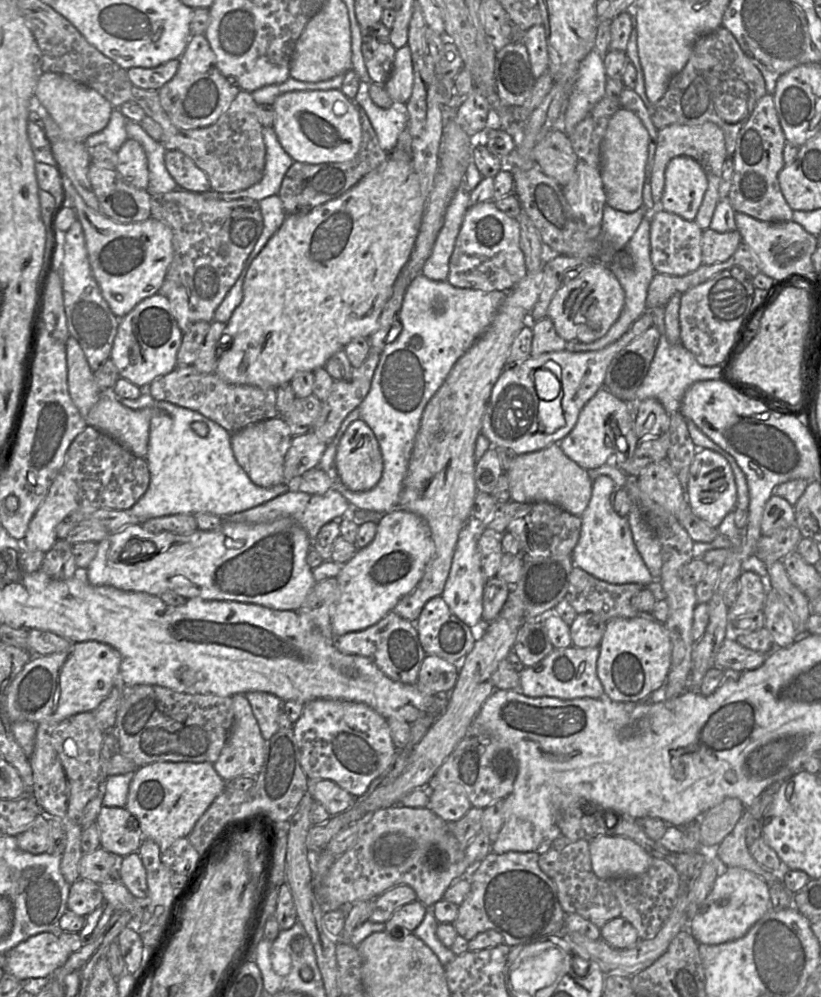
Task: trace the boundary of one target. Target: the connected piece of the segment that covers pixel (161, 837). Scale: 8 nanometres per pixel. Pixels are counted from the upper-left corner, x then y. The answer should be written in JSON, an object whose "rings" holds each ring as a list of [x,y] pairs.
{"rings":[[[153,762],[138,768],[129,785],[125,808],[138,822],[143,839],[154,841],[165,851],[178,838],[188,837],[194,825],[210,804],[226,788],[226,782],[209,762]]]}

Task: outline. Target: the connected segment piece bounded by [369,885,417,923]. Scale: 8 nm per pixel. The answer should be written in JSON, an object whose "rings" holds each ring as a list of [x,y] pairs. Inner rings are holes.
{"rings":[[[410,886],[393,887],[374,899],[374,909],[369,921],[386,923],[397,909],[416,900],[416,892]]]}

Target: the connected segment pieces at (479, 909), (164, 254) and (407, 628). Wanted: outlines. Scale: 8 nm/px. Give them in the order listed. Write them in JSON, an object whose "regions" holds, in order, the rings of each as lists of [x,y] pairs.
{"regions":[[[[492,851],[473,871],[468,873],[470,891],[459,906],[458,916],[452,923],[458,935],[467,941],[487,930],[495,930],[503,936],[504,943],[510,948],[547,940],[548,936],[563,935],[565,913],[558,901],[557,888],[538,865],[539,853],[509,851],[496,854]]],[[[62,175],[71,207],[81,223],[89,263],[100,291],[112,313],[123,318],[142,300],[160,292],[173,259],[172,231],[150,217],[145,221],[121,224],[88,207],[67,175]]],[[[391,611],[376,624],[360,631],[333,635],[334,647],[343,654],[369,658],[387,677],[404,684],[415,684],[426,656],[415,624]]]]}

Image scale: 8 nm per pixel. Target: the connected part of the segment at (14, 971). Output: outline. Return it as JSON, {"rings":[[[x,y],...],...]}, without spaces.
{"rings":[[[43,932],[5,953],[5,974],[19,981],[49,977],[71,953],[58,934]]]}

